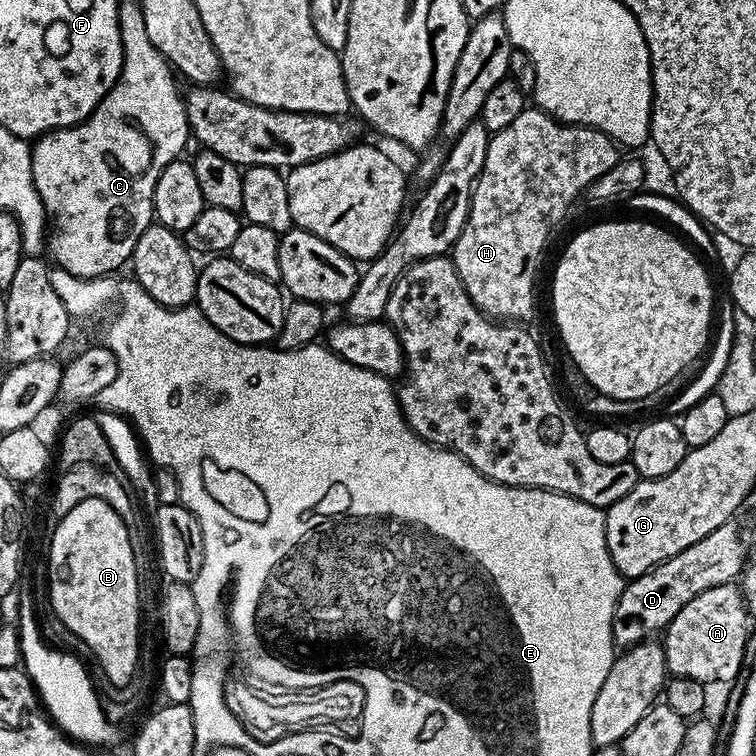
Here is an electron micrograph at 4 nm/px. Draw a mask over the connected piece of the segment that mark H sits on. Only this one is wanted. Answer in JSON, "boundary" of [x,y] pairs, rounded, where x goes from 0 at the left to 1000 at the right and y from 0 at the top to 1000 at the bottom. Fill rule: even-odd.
{"boundary":[[[708,140],[694,142],[694,146],[690,151],[685,151],[685,156],[680,156],[680,161],[675,161],[675,167],[669,167],[669,172],[659,172],[657,175],[651,176],[651,187],[648,188],[648,193],[643,198],[643,214],[638,220],[638,230],[630,238],[630,246],[624,250],[624,271],[622,272],[622,278],[619,279],[619,287],[616,288],[616,299],[611,304],[611,310],[606,315],[606,320],[598,325],[598,331],[595,335],[595,343],[601,353],[603,354],[604,362],[608,365],[608,372],[611,373],[611,378],[616,384],[616,389],[622,389],[622,394],[627,399],[627,405],[631,407],[634,413],[640,414],[642,418],[649,418],[661,426],[693,426],[693,422],[697,421],[698,417],[704,413],[704,390],[709,386],[709,358],[714,354],[714,337],[720,333],[720,327],[725,323],[725,311],[730,307],[730,296],[735,296],[741,290],[745,288],[746,284],[751,280],[751,274],[755,272],[757,269],[761,267],[766,259],[771,261],[774,255],[776,255],[778,245],[783,243],[788,237],[792,235],[796,230],[802,230],[802,225],[807,225],[811,220],[815,218],[816,214],[823,209],[821,197],[817,194],[815,187],[808,185],[806,180],[799,175],[792,175],[790,169],[780,169],[776,167],[769,167],[765,164],[749,164],[735,157],[734,153],[730,153],[726,148],[718,148],[716,143]]]}

